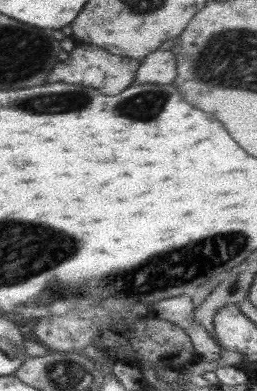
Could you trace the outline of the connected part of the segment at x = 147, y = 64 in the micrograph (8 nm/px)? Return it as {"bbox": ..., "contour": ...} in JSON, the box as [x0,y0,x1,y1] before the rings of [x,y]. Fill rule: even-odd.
{"bbox":[136,50,177,84],"contour":[[[155,50],[141,60],[136,83],[172,84],[177,76],[177,59],[170,50]]]}

